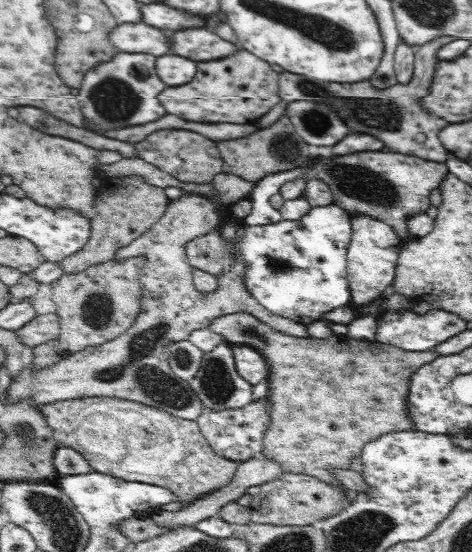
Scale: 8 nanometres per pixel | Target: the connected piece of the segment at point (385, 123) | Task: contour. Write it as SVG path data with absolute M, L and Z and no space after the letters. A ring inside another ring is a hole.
M439 37L416 49L414 61L414 73L408 84L398 82L389 87L379 88L370 81L359 81L357 83L329 83L309 81L308 78L287 71L279 74L278 95L281 101L254 123L258 128L267 128L275 123L280 117L287 116L287 105L293 101L312 101L313 103L324 103L328 105L335 115L347 125L349 133L361 133L370 135L384 143L391 152L402 153L420 157L436 162L445 162L450 154L443 142L439 139L439 131L447 127L445 120L433 121L436 115L425 115L426 111L419 108L420 100L428 94L433 75L437 71L437 65L441 58L437 51L454 37ZM395 115L397 115L397 127L395 127Z

